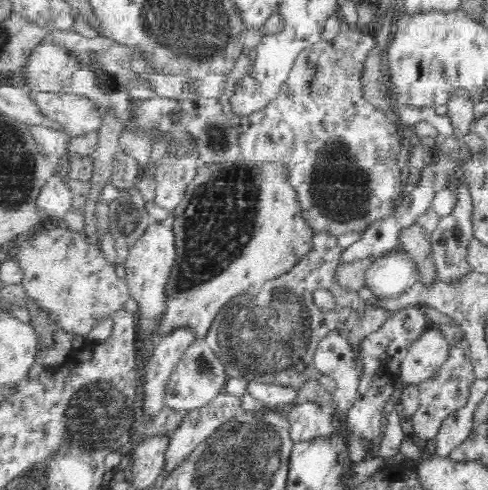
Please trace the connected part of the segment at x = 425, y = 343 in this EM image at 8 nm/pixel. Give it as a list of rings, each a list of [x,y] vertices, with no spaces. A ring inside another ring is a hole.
[[[436,327],[426,330],[402,358],[398,370],[399,391],[419,388],[432,379],[449,354],[449,344]]]

